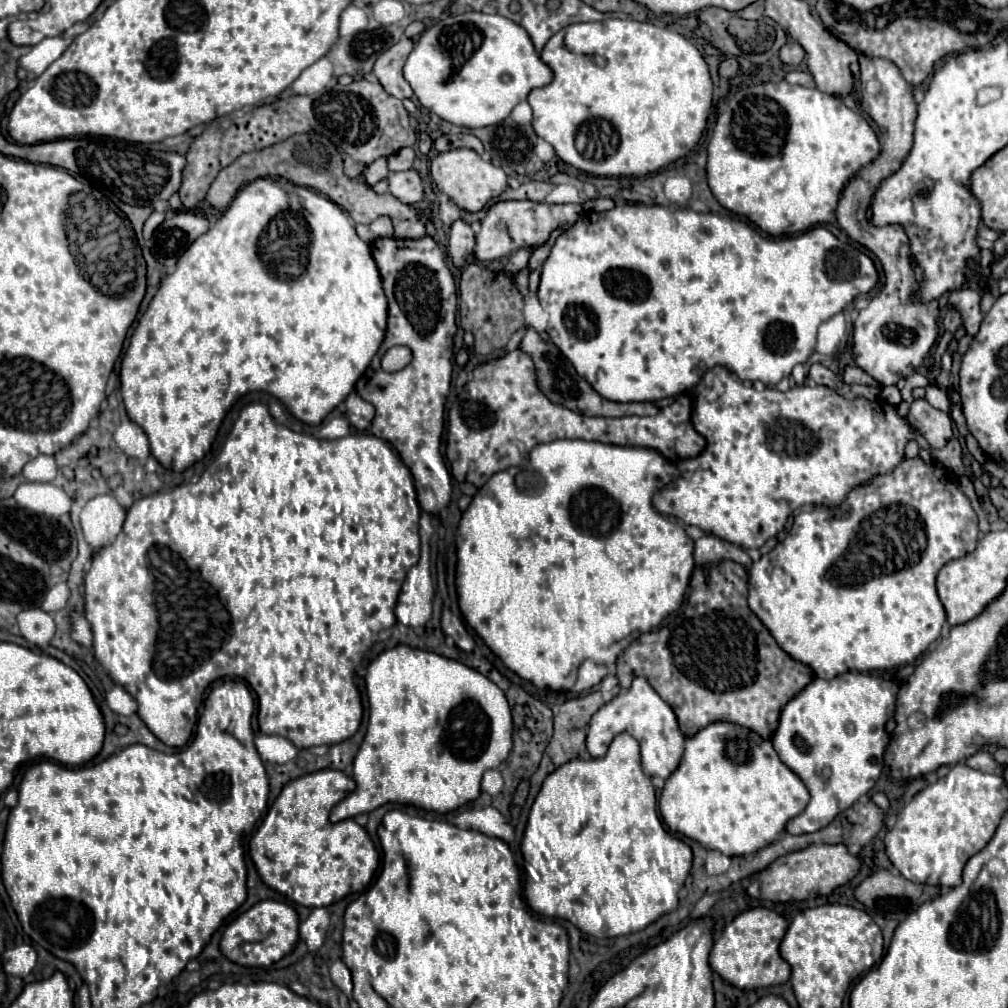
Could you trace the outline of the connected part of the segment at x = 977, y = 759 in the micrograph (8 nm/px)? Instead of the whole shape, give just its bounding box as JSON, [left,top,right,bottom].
[966,750,1002,774]

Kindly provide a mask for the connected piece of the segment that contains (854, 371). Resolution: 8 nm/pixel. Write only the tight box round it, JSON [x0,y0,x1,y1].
[842,366,880,386]

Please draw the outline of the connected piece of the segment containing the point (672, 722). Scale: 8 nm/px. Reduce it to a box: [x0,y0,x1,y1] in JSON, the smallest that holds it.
[586,678,684,780]

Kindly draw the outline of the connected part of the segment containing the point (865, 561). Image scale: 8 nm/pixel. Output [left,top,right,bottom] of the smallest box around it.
[748,458,978,678]

